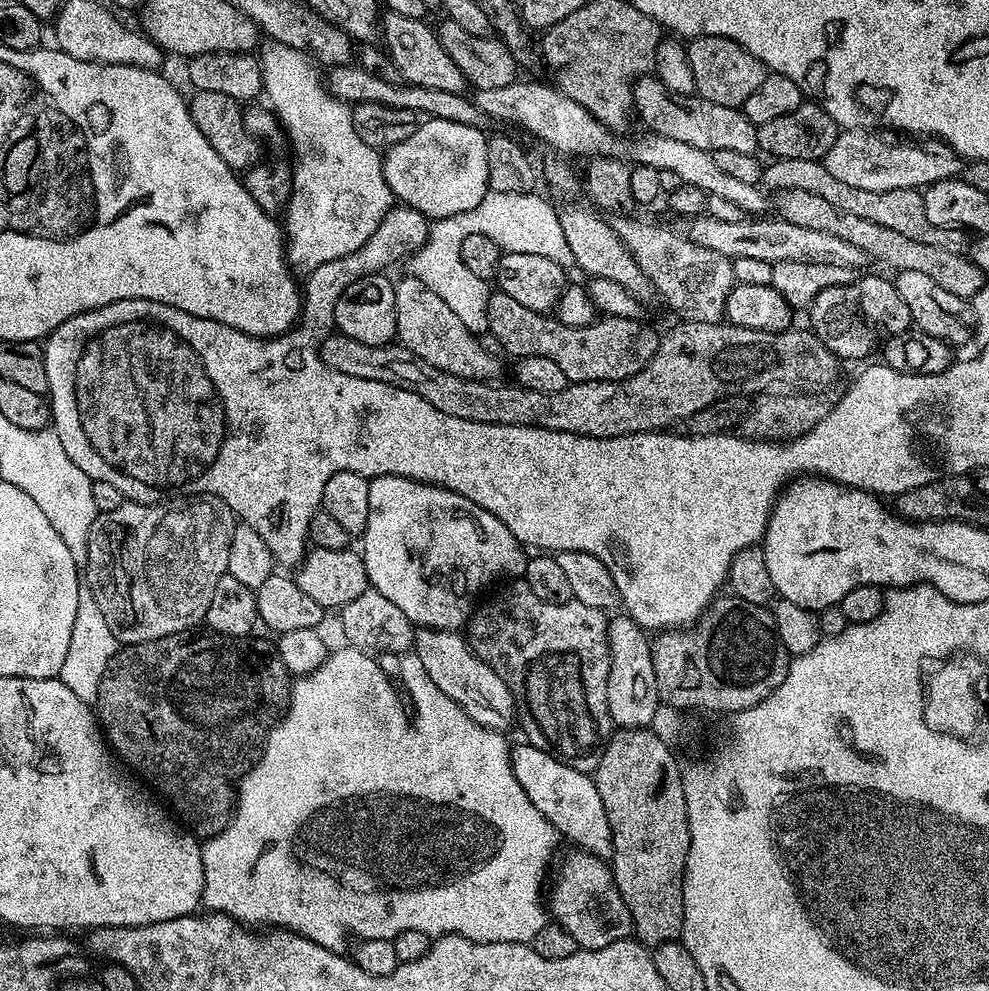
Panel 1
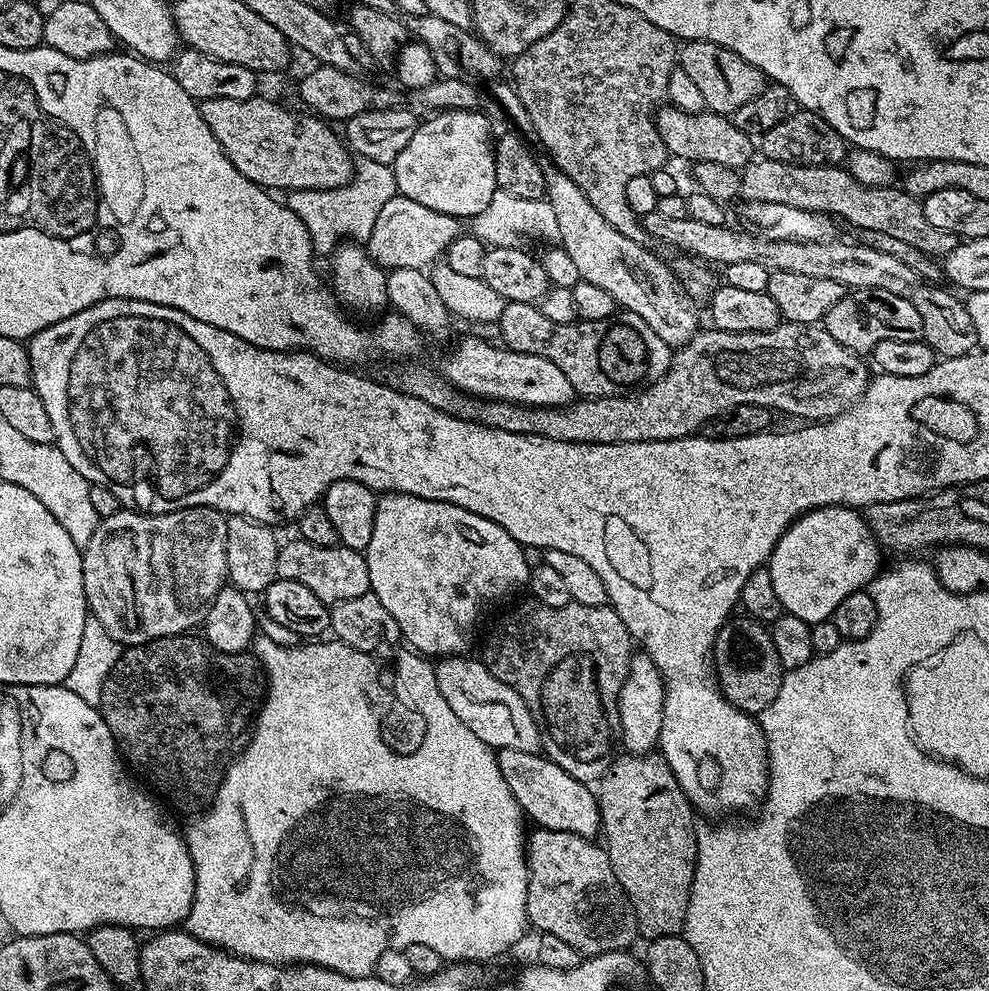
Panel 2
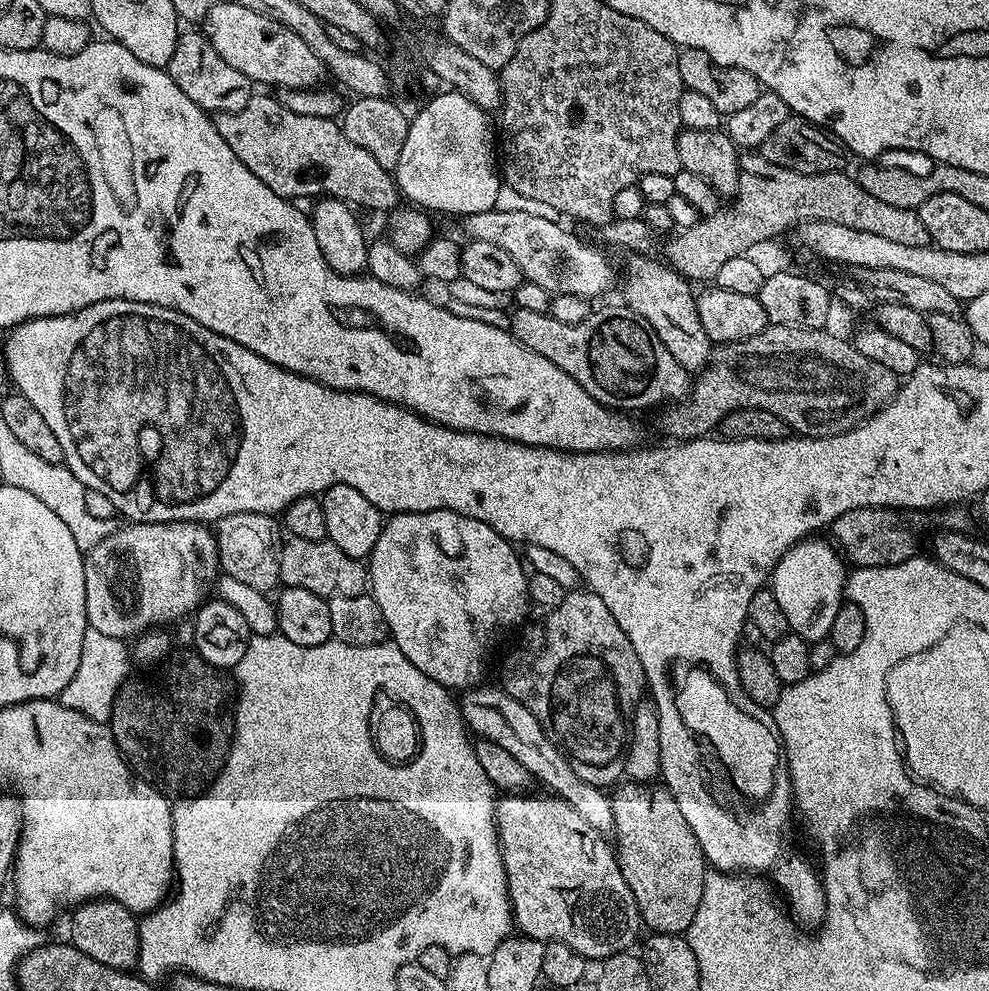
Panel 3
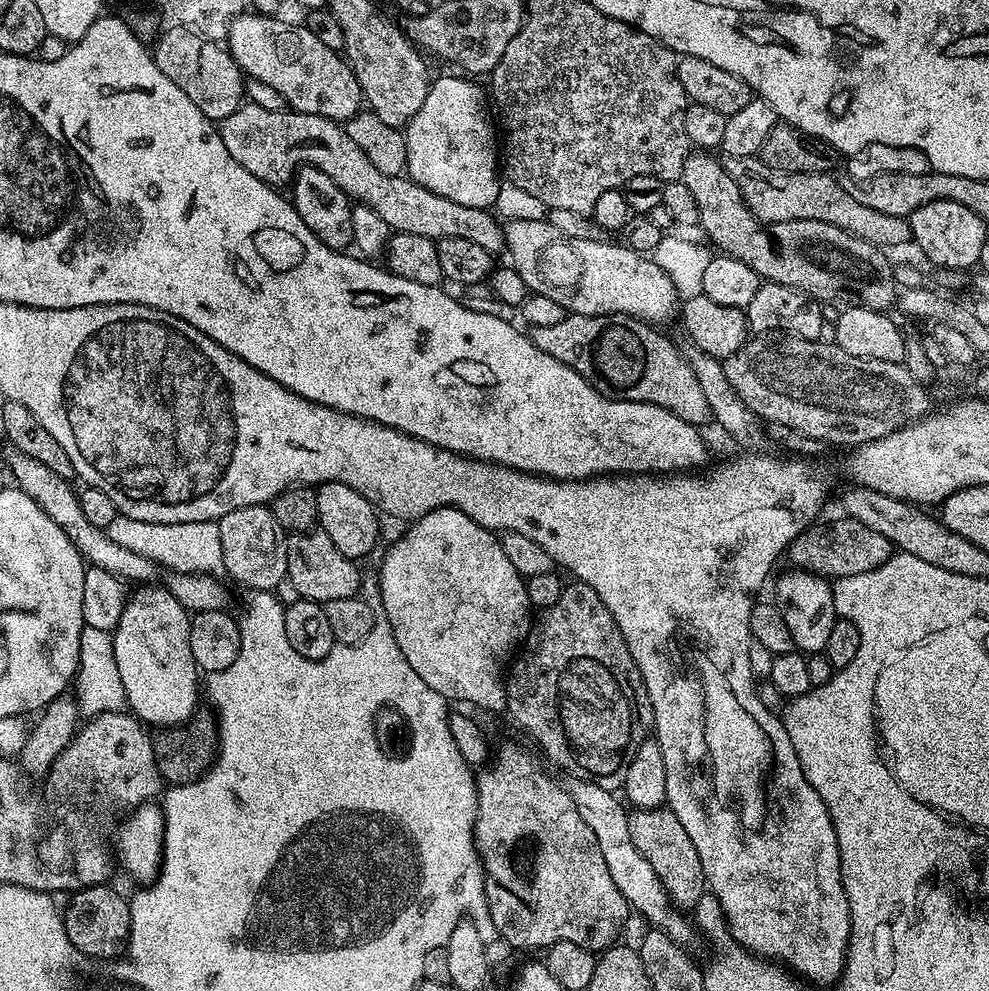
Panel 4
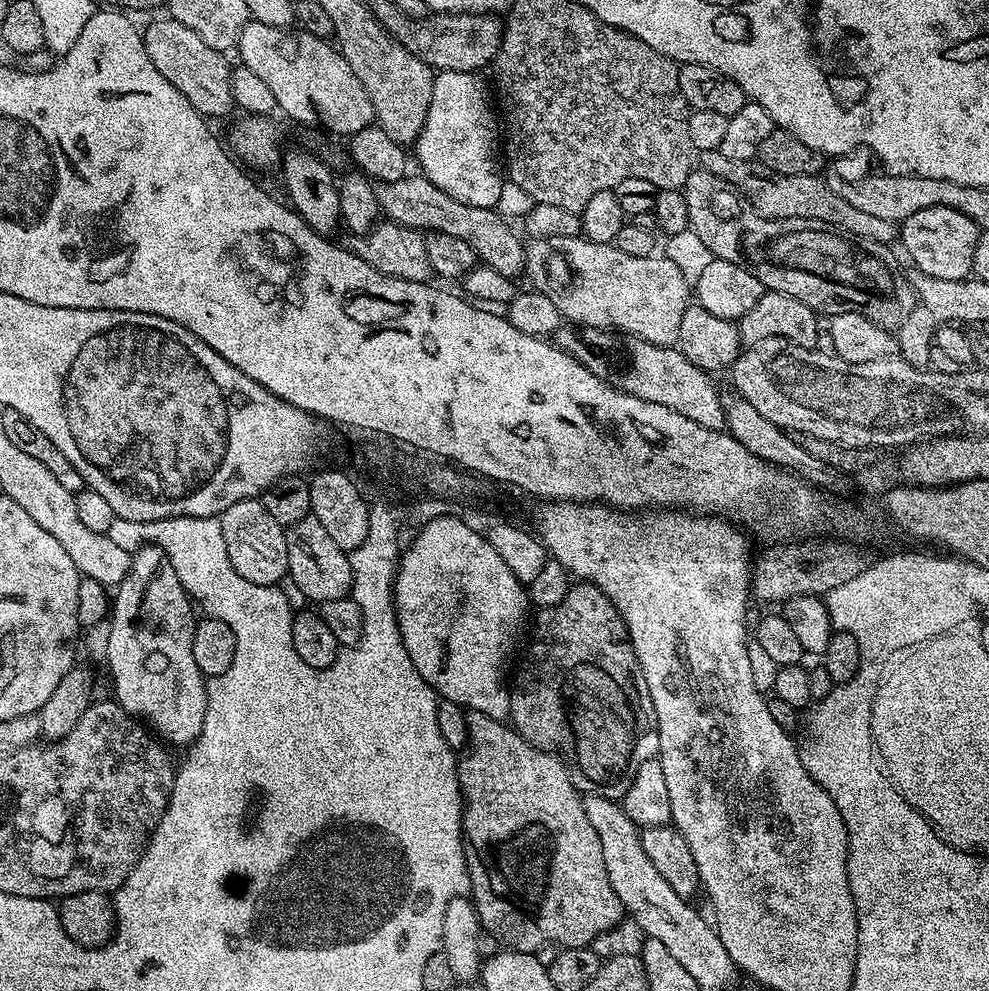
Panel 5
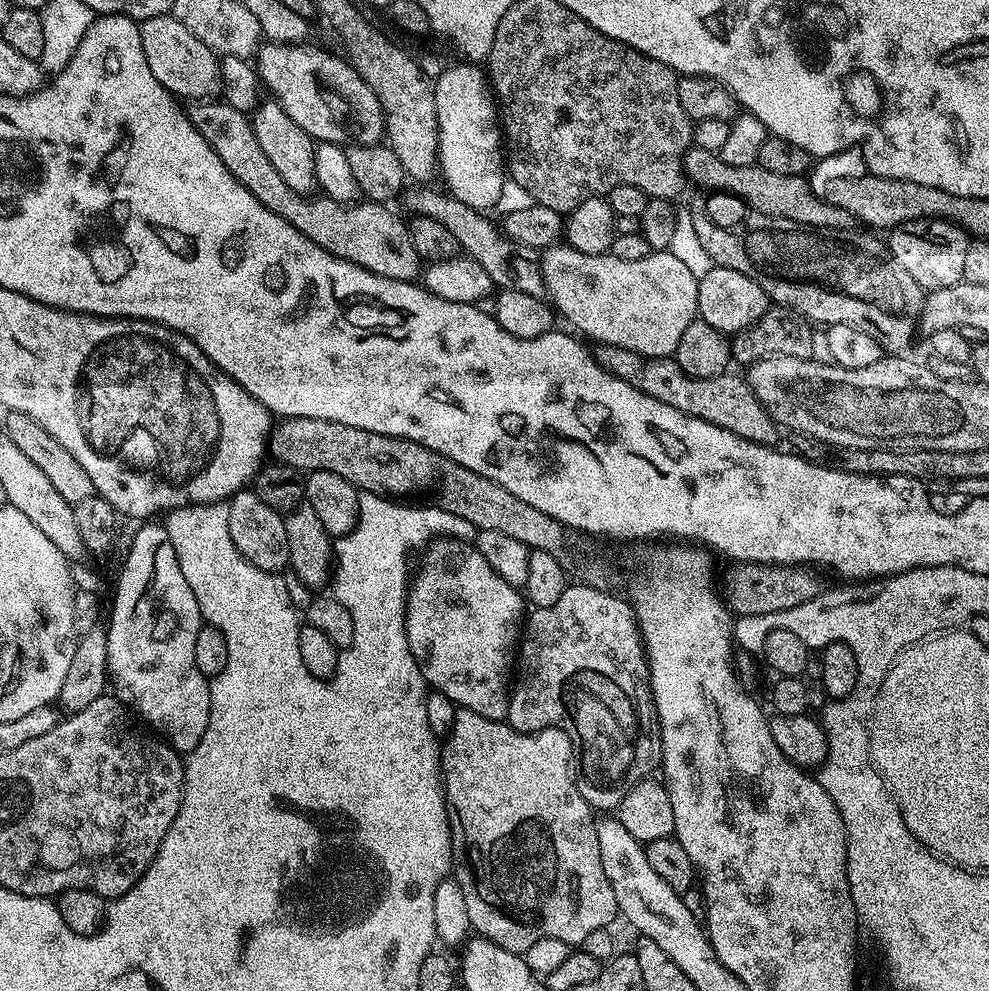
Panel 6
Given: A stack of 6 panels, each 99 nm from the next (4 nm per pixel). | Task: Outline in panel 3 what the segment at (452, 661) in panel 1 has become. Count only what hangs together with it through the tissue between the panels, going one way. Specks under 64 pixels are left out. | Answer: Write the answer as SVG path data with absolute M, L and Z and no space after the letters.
M500 686L484 687L467 689L461 695L464 697L459 697L458 707L465 725L479 739L494 742L502 746L502 750L514 754L514 758L518 758L518 762L526 766L526 770L533 778L539 783L541 780L548 787L545 789L549 793L559 796L567 804L574 806L574 810L578 810L578 814L582 814L582 818L586 818L586 822L590 822L594 830L605 834L611 833L616 826L611 795L601 785L586 782L578 778L578 774L574 774L570 762L553 746L548 735L542 730L538 718L534 718L534 714L530 714L530 710L522 706L522 702L515 700Z

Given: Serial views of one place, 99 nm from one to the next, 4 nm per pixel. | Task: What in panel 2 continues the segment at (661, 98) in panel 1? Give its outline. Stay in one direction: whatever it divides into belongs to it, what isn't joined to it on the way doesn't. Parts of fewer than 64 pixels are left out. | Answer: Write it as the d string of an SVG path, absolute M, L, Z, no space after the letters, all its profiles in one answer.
M664 106L657 111L656 125L666 150L678 158L686 158L690 162L722 162L722 166L735 169L751 164L754 159L753 137L738 130L732 119L716 112L687 112Z

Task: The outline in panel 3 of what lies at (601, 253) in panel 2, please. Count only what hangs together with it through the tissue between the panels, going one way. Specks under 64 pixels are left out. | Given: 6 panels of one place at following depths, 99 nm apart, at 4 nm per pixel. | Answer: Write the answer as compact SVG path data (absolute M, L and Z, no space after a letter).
M636 254L629 259L632 261L628 264L628 277L624 280L623 303L634 310L634 314L650 322L654 334L662 338L662 346L674 354L675 360L684 369L690 374L699 373L712 359L714 345L702 326L702 318L698 318L697 293L693 285L667 263L659 259L647 260L646 257L644 254Z

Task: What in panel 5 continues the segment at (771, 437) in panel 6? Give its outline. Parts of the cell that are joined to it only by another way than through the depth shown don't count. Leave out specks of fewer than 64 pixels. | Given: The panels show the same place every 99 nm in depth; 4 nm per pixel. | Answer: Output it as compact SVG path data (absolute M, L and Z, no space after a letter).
M561 326L554 334L554 342L611 388L642 398L642 402L658 402L658 406L666 406L682 414L682 418L698 422L698 426L706 426L715 432L725 427L726 404L722 396L720 400L720 392L712 381L715 379L694 366L690 358L680 353L679 347L658 346L625 332L576 326Z

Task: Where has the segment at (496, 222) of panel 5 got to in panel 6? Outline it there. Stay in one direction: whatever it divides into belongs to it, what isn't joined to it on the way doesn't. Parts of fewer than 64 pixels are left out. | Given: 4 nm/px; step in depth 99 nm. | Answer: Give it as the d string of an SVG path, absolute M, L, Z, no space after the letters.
M426 186L417 187L416 201L412 206L417 213L434 218L442 222L454 234L454 238L460 243L461 249L490 274L493 285L500 290L522 290L522 294L534 294L543 297L546 292L544 274L540 261L541 253L535 248L527 248L521 244L514 244L499 231L487 219L485 213L466 206L457 196L445 194L443 191L434 192Z

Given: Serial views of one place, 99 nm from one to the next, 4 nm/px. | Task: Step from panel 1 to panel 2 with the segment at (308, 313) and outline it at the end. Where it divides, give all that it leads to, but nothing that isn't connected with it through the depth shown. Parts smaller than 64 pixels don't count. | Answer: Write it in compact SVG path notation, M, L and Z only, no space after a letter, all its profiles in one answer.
M397 194L378 212L378 219L364 247L372 261L385 270L402 267L424 270L435 265L454 238L461 235L460 224L461 221L455 216L442 214Z

